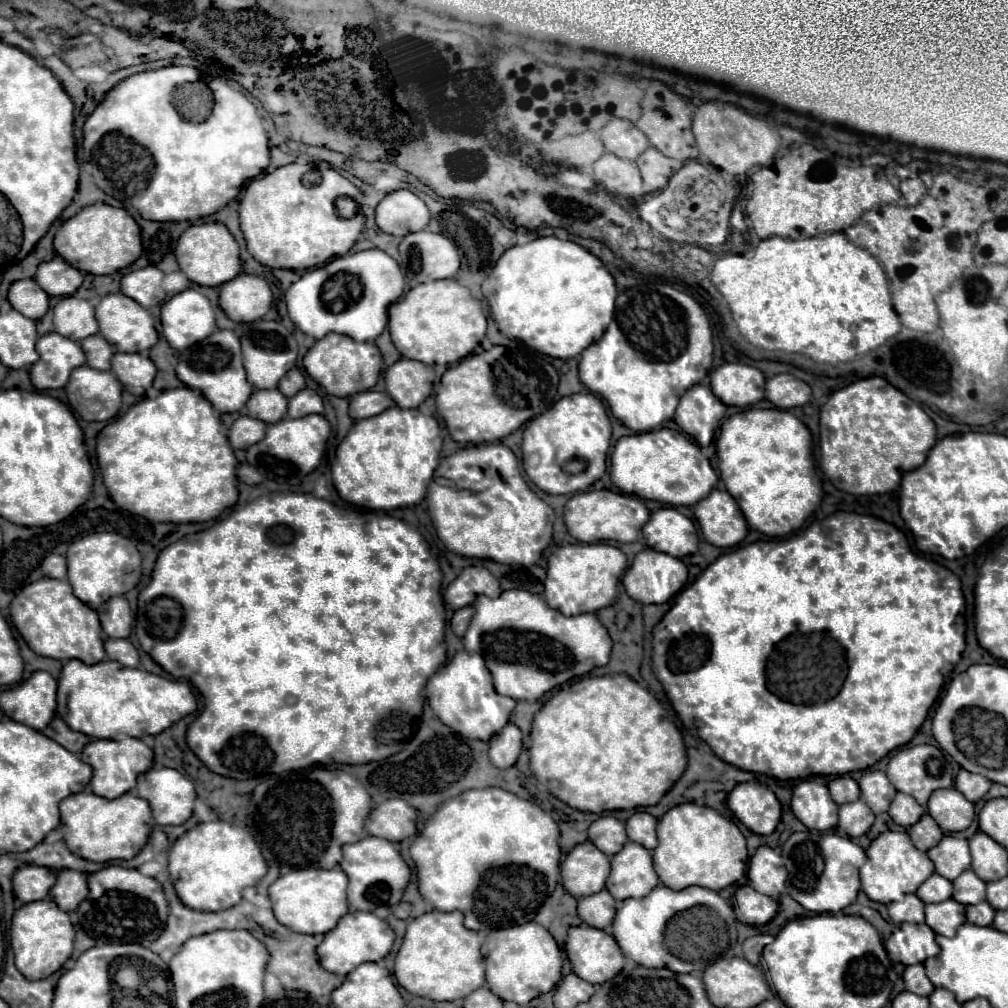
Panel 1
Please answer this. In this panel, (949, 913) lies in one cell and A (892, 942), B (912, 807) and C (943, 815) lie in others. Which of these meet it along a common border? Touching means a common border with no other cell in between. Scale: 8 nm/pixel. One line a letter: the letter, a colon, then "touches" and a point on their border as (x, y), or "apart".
A: touches (929, 927)
B: apart
C: apart

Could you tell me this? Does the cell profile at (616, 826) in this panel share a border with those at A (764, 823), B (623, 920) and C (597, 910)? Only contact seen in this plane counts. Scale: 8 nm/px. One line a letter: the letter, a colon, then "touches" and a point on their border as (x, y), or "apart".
A: apart
B: apart
C: apart

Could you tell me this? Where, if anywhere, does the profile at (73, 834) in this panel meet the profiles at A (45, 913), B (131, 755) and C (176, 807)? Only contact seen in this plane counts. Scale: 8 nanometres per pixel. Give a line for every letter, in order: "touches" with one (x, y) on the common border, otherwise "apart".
A: apart
B: touches (108, 798)
C: touches (149, 806)

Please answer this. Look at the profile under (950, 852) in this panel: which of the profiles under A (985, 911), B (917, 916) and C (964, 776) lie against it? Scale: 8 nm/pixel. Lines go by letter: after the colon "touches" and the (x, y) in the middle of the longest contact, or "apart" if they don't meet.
A: apart
B: apart
C: apart

